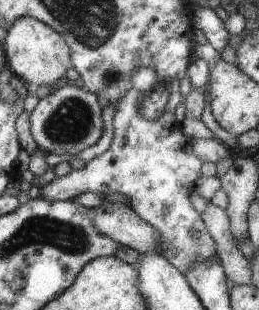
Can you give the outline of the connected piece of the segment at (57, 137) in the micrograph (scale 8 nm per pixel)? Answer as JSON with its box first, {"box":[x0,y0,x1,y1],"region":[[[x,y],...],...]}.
{"box":[30,82,103,155],"region":[[[64,82],[39,99],[30,113],[30,131],[38,149],[45,154],[77,155],[95,145],[103,135],[103,104],[97,95]]]}

